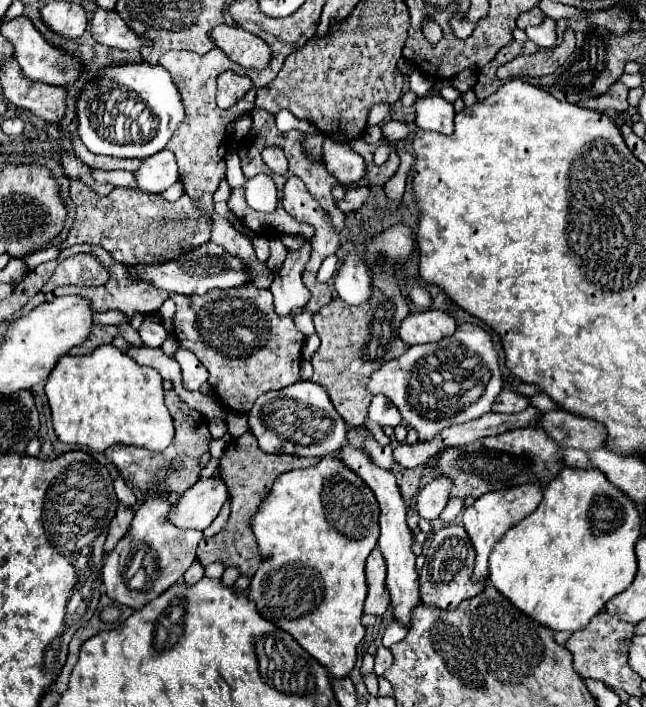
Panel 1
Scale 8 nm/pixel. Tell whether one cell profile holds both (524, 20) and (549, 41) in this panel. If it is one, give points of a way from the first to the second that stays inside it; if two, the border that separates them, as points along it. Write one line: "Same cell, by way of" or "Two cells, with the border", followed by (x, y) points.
Two cells, with the border (524, 30), (525, 28), (527, 28), (527, 26), (542, 24), (543, 20), (546, 17)

